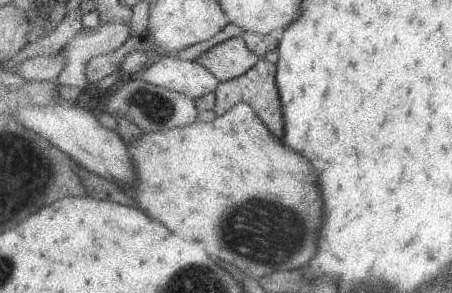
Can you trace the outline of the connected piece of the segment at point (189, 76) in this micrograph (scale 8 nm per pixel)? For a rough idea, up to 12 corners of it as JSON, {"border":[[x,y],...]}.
{"border":[[155,58],[137,77],[194,100],[223,83],[198,60]]}

